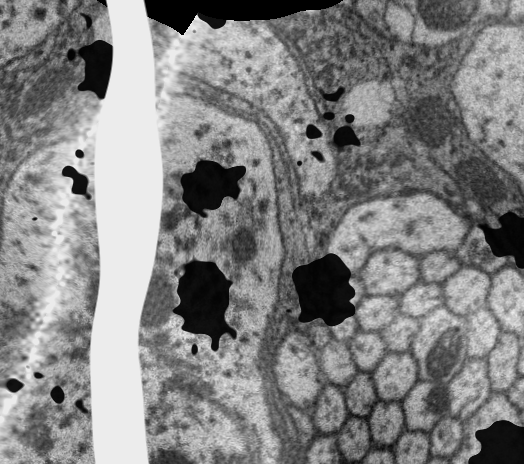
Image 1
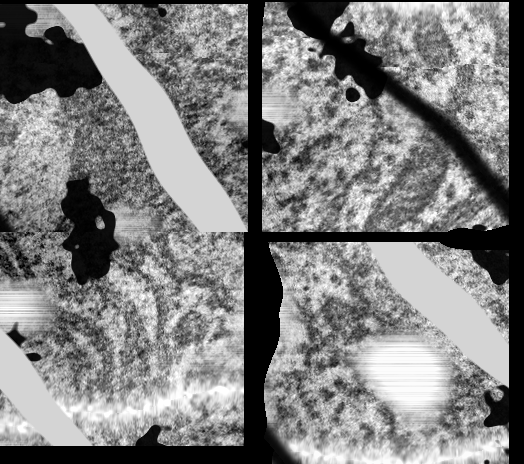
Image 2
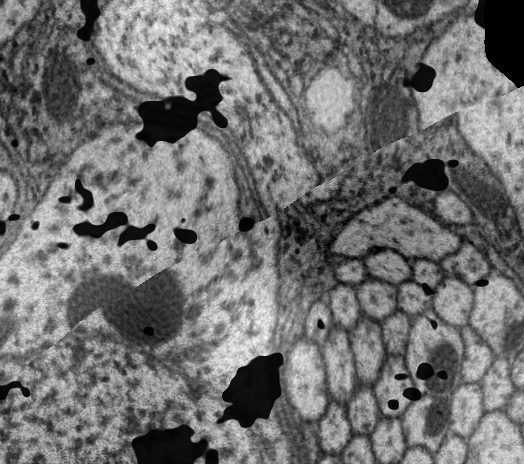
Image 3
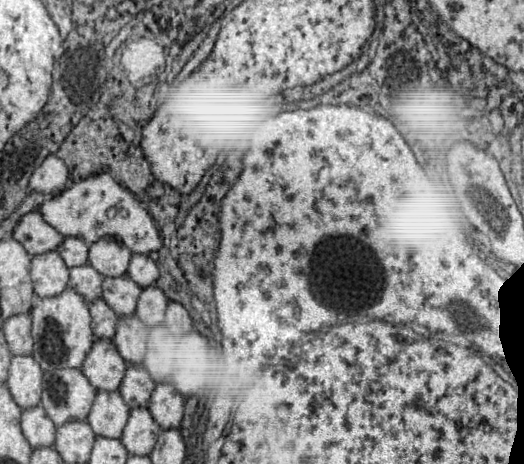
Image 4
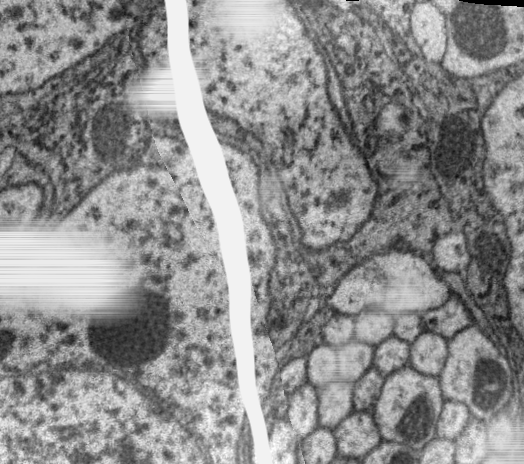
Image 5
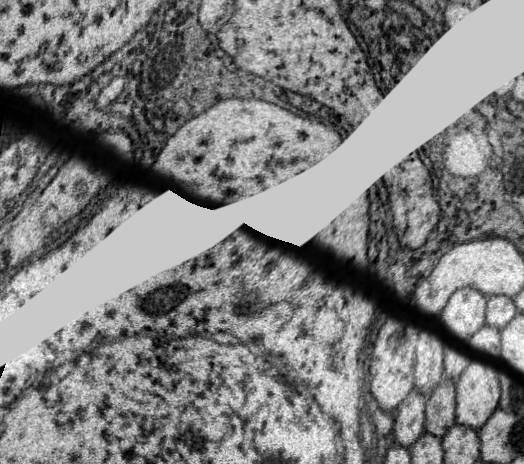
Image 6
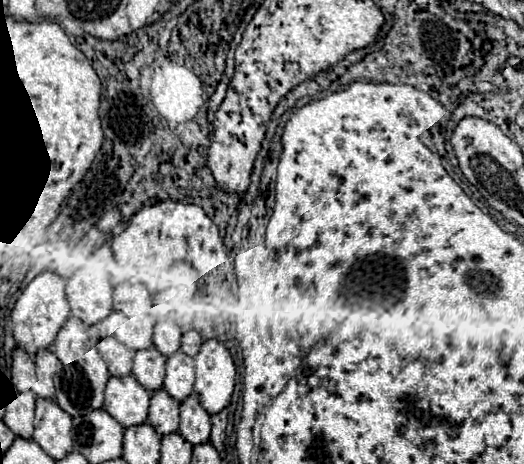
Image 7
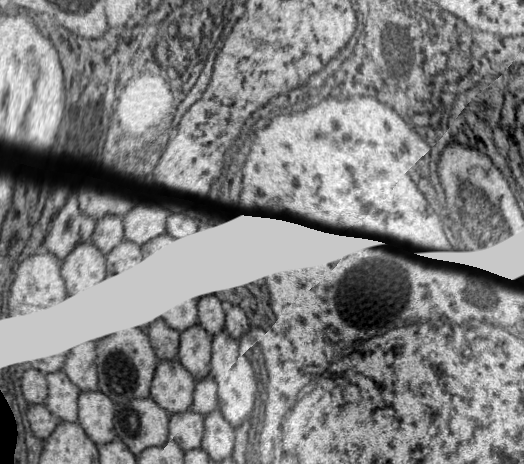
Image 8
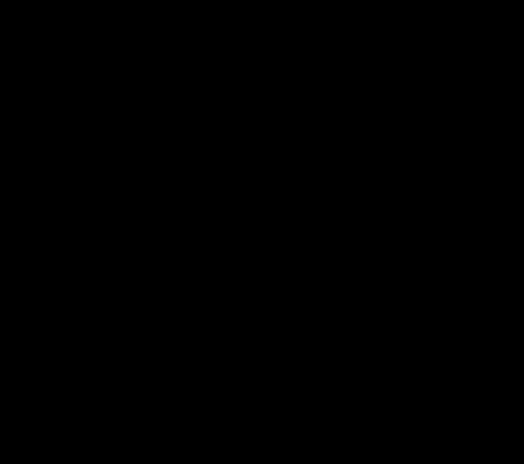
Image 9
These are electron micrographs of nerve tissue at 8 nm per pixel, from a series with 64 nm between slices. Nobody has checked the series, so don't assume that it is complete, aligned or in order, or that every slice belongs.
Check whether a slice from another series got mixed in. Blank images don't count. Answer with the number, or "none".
2

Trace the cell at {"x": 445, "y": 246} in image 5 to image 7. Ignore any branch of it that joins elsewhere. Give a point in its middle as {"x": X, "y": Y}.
{"x": 107, "y": 224}

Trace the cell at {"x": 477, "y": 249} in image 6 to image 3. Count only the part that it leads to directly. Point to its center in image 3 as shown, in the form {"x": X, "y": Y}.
{"x": 399, "y": 227}

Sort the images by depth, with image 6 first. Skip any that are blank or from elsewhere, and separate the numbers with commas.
6, 1, 7, 8, 3, 4, 5

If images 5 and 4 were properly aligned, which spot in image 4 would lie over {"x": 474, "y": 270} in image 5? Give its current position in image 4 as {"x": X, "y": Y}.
{"x": 21, "y": 187}

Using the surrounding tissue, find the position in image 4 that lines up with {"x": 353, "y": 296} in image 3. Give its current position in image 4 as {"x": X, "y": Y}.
{"x": 141, "y": 292}

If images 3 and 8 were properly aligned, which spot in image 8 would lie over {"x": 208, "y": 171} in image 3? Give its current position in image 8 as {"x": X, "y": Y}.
{"x": 281, "y": 160}

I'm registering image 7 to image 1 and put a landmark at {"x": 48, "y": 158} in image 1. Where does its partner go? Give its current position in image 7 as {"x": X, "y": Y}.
{"x": 418, "y": 102}

